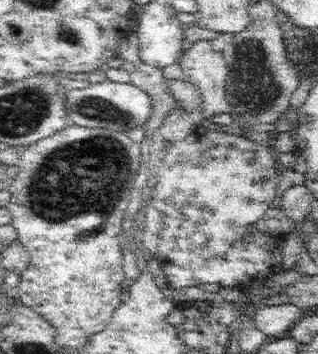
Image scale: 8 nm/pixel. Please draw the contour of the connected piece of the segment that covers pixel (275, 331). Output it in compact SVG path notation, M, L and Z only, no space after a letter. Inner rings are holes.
M292 303L265 306L260 305L253 310L254 325L264 335L280 335L288 331L300 318L301 311Z

